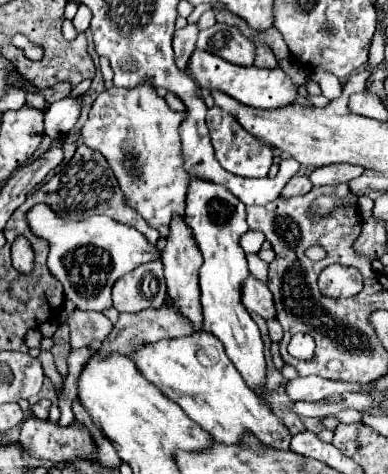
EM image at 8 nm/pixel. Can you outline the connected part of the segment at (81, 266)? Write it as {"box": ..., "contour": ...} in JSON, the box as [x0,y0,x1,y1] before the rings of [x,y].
{"box":[27,204,159,312],"contour":[[[37,204],[27,212],[27,222],[29,222],[29,228],[33,230],[35,236],[45,238],[49,242],[51,250],[49,250],[47,266],[53,272],[53,276],[63,284],[65,296],[71,302],[75,302],[75,306],[79,310],[103,312],[103,310],[111,308],[111,286],[117,282],[117,278],[121,278],[123,274],[131,272],[139,264],[159,260],[157,244],[149,244],[149,240],[139,230],[133,230],[133,228],[129,228],[125,224],[119,224],[113,218],[107,218],[107,216],[89,216],[87,220],[73,222],[71,218],[57,216],[53,210],[49,210],[49,206]]]}

